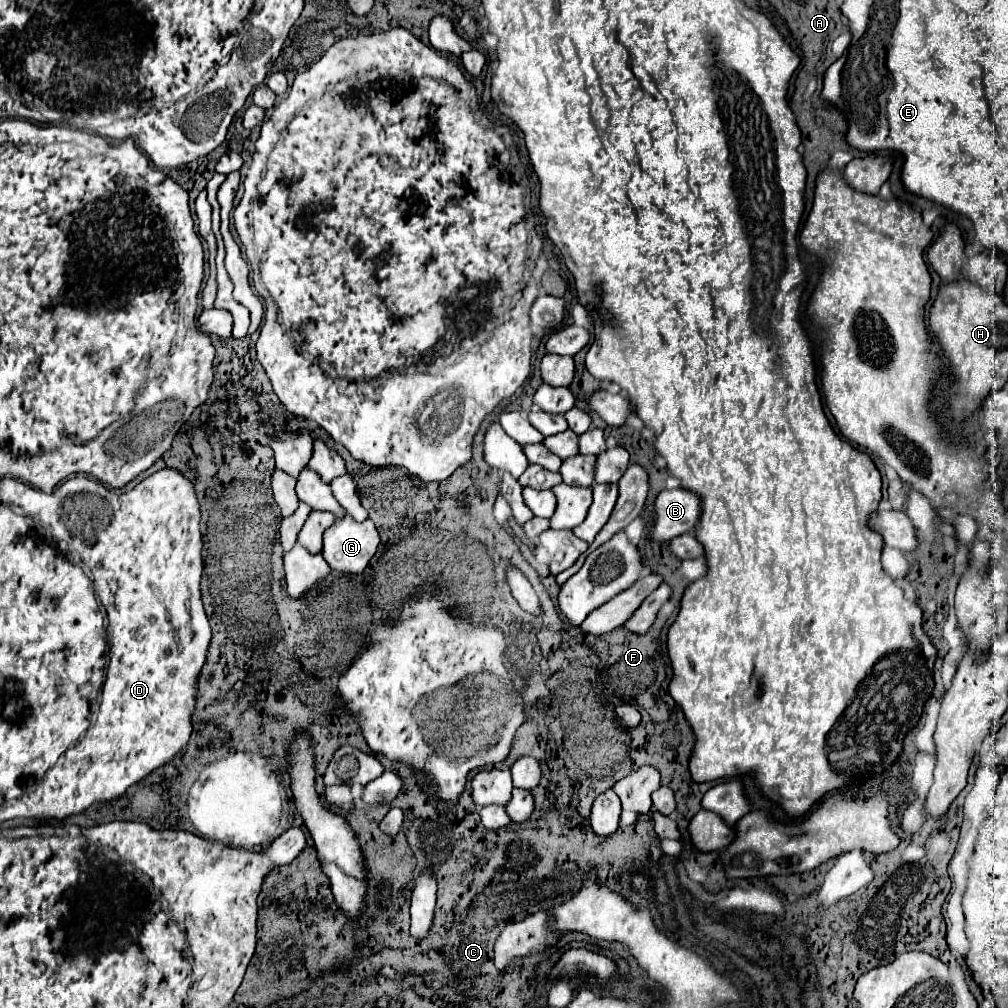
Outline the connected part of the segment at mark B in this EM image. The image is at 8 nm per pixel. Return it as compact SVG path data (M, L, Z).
M684 488L662 490L654 500L652 542L668 542L684 532L692 532L700 514L700 498Z

